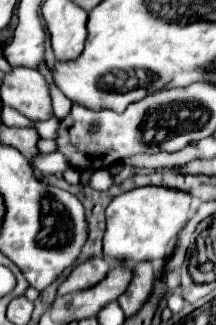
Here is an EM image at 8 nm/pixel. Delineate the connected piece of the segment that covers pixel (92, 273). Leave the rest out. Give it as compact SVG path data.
M99 256L99 258L87 260L81 266L75 266L71 276L67 278L67 282L63 282L59 286L59 294L81 292L81 290L87 290L87 288L99 284L105 278L105 274L109 272L109 264L103 264L103 262L107 262L107 260L103 256Z

